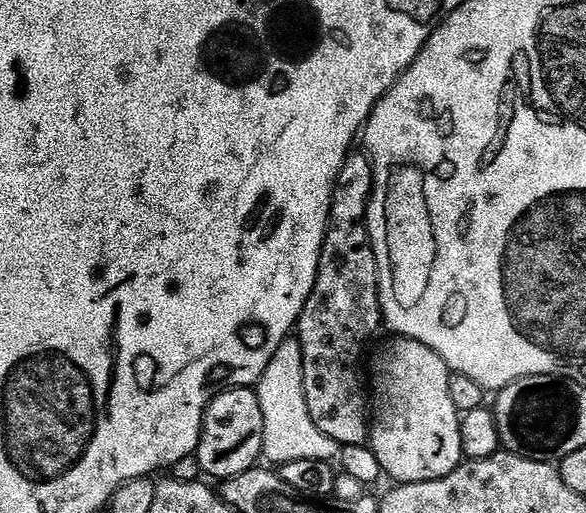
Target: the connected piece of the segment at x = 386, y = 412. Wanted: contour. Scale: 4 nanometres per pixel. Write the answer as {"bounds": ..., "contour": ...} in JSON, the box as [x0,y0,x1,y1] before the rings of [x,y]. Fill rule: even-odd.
{"bounds":[368,338,463,484],"contour":[[[393,338],[390,344],[381,348],[381,353],[373,360],[373,384],[371,380],[371,427],[369,430],[368,443],[371,445],[375,458],[379,458],[379,466],[386,477],[390,476],[397,484],[418,484],[419,482],[431,482],[451,474],[463,462],[461,454],[461,418],[462,413],[455,410],[455,402],[451,402],[451,389],[447,386],[450,378],[449,367],[423,342],[415,342],[404,338]]]}

